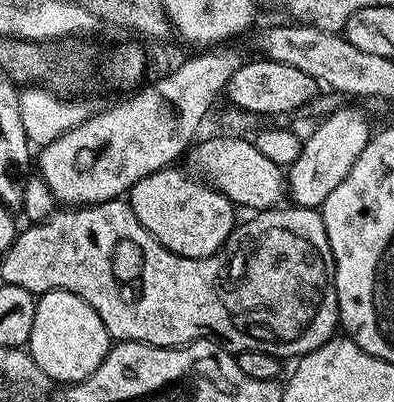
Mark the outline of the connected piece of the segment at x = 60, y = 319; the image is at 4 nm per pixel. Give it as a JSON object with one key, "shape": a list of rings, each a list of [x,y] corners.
{"shape":[[[51,290],[39,295],[35,301],[34,328],[30,328],[26,347],[34,364],[38,364],[38,368],[42,368],[42,372],[46,372],[46,376],[56,384],[86,380],[86,376],[106,360],[114,345],[106,324],[102,324],[102,316],[98,316],[82,296],[74,296],[74,292]]]}

